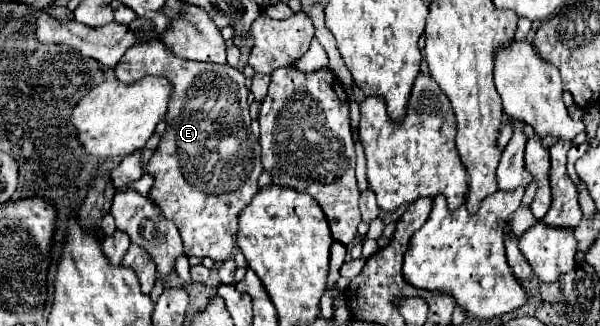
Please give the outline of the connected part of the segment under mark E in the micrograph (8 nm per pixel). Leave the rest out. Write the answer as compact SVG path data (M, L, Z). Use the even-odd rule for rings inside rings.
M158 39L130 47L114 71L122 83L134 83L144 75L162 75L174 83L174 93L170 97L166 113L168 131L162 135L158 149L146 165L146 171L154 175L154 187L150 189L148 197L162 209L162 215L166 219L172 219L176 223L184 241L184 255L210 257L216 265L222 263L232 253L232 239L238 229L238 213L258 193L258 177L262 173L260 143L250 131L250 115L246 103L248 89L244 85L242 71L234 67L222 67L218 63L196 63L180 59L172 55L172 51L168 51L168 47L164 47L164 43Z

